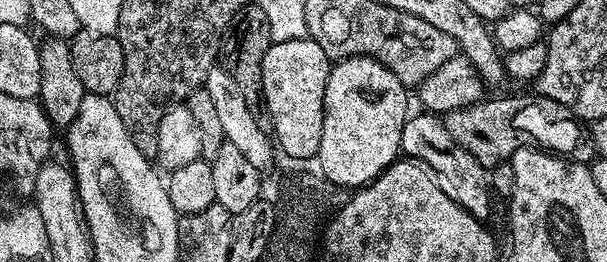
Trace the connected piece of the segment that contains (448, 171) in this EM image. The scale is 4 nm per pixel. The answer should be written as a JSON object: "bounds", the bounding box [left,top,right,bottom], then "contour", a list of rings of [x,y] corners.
{"bounds":[401,112,494,219],"contour":[[[431,112],[419,113],[413,113],[402,128],[401,151],[409,159],[423,162],[439,182],[442,192],[446,192],[450,200],[454,200],[466,212],[470,212],[470,216],[487,219],[494,201],[490,193],[489,171],[482,164],[478,164],[478,160],[474,160],[474,156],[470,156],[470,152],[466,152],[466,148],[462,148],[458,140],[454,140],[454,136],[450,136],[450,132],[446,132],[443,117]]]}

